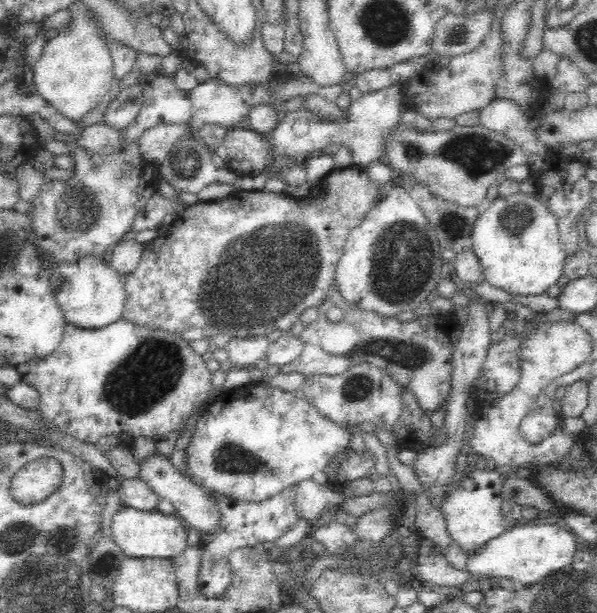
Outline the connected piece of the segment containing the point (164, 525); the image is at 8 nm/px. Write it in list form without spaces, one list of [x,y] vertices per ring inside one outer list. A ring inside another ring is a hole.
[[[121,506],[115,512],[111,523],[112,540],[126,556],[133,558],[159,557],[171,559],[181,554],[193,540],[188,538],[185,522],[177,514],[162,514],[157,509],[137,510],[131,506]]]

